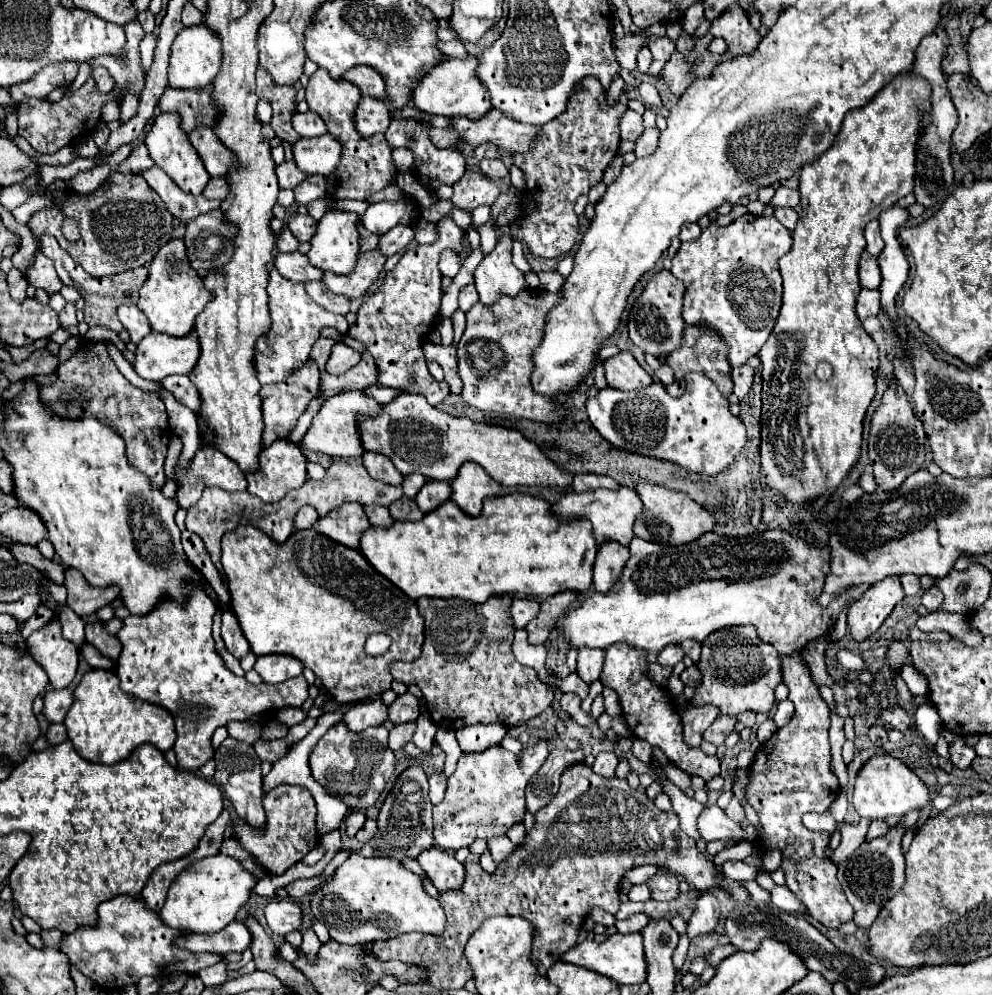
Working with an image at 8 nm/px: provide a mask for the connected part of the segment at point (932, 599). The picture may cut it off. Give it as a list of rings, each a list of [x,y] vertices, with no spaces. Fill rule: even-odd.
[[[931,586],[929,590],[925,590],[923,598],[921,598],[921,604],[927,608],[927,610],[937,610],[941,608],[943,604],[943,592],[937,588],[937,586]]]

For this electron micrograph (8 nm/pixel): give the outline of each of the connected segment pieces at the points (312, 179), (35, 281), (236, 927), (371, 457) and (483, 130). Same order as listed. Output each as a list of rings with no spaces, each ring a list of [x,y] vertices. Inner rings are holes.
[[[309,176],[293,192],[295,192],[297,204],[309,204],[327,192],[327,182],[323,176]]]
[[[37,252],[35,264],[27,270],[27,282],[35,288],[43,288],[47,294],[51,292],[59,292],[59,288],[63,286],[61,280],[55,274],[55,268],[51,266],[51,260],[47,256],[43,256],[43,252]]]
[[[233,920],[223,932],[215,932],[215,936],[195,936],[185,934],[177,940],[181,948],[191,952],[213,952],[213,954],[229,954],[229,952],[243,952],[251,946],[251,932],[241,920]]]
[[[365,452],[363,454],[363,466],[367,468],[367,472],[375,478],[375,480],[381,480],[385,484],[393,484],[393,486],[399,486],[401,480],[403,480],[403,474],[393,468],[391,460],[387,456],[381,456],[377,452]]]
[[[491,110],[479,120],[469,120],[465,116],[453,118],[453,128],[463,136],[471,146],[483,142],[493,142],[507,152],[527,152],[537,140],[541,128],[533,124],[519,124],[511,116],[503,116],[499,110]]]

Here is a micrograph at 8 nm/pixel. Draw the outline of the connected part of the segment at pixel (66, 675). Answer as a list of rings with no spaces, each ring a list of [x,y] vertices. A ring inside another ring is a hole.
[[[57,618],[47,622],[41,630],[33,632],[27,638],[27,644],[27,650],[43,666],[55,690],[67,688],[73,682],[79,662],[79,650],[75,648],[75,644],[63,638]]]

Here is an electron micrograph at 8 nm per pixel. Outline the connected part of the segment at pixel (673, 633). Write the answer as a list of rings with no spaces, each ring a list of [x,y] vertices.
[[[765,530],[741,538],[705,532],[695,542],[681,546],[661,546],[633,538],[629,550],[631,558],[621,580],[607,594],[595,592],[579,608],[567,612],[567,616],[557,622],[557,630],[565,634],[569,646],[609,648],[615,642],[627,642],[635,648],[657,654],[665,646],[681,644],[687,638],[703,642],[717,628],[751,624],[757,628],[759,640],[769,642],[783,656],[793,656],[795,652],[801,652],[807,642],[829,634],[849,602],[859,600],[867,590],[865,584],[859,588],[849,588],[827,608],[819,606],[817,598],[829,572],[829,546],[811,546],[787,530]]]

